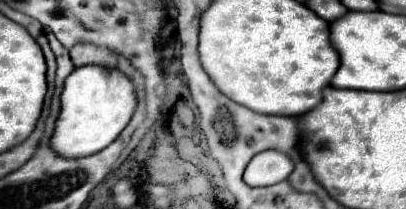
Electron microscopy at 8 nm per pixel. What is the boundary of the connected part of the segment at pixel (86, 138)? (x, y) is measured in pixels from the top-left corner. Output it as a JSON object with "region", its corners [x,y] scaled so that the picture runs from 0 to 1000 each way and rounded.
{"region":[[[254,316],[185,325],[160,383],[160,431],[150,450],[150,536],[135,584],[135,632],[121,660],[131,727],[160,756],[190,756],[264,708],[264,689],[278,679],[318,593],[333,498],[333,411],[293,335],[264,335]]]}

